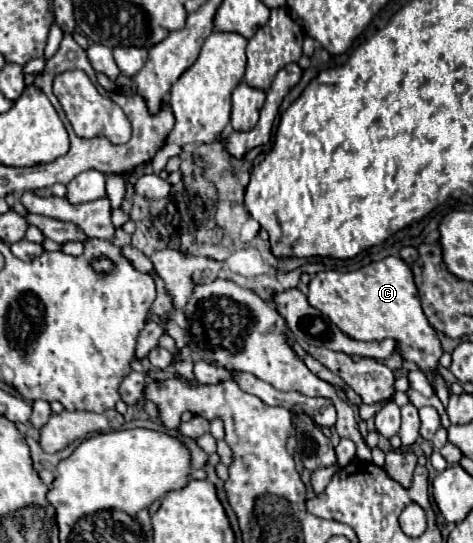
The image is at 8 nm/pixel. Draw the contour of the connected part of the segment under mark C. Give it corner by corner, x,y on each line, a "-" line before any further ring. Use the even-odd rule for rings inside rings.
386,257
378,263
370,263
348,273
320,271
308,283
308,303
330,317
330,321
350,339
396,339
396,351
406,361
416,363
420,369
436,369
438,359
444,353
434,327
422,313
412,271
400,257

